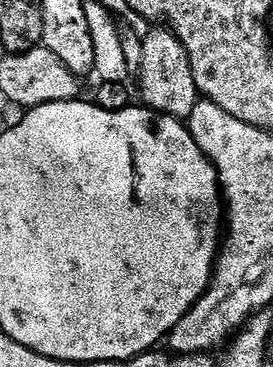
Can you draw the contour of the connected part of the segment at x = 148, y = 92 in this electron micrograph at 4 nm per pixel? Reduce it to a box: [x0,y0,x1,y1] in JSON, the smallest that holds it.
[138,26,200,120]

